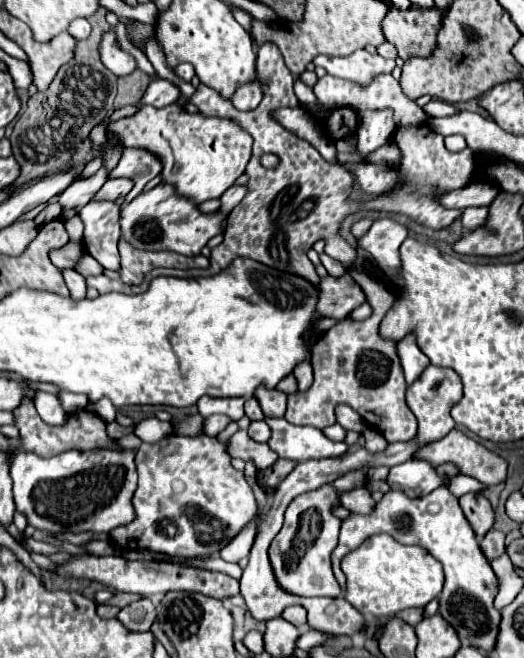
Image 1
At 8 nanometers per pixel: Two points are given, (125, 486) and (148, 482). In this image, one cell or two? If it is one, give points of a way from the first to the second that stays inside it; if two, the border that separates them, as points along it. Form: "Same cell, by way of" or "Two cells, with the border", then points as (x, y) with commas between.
Two cells, with the border (109, 533), (117, 527), (127, 526), (136, 517), (132, 502), (138, 487), (138, 473), (135, 463), (136, 450)

